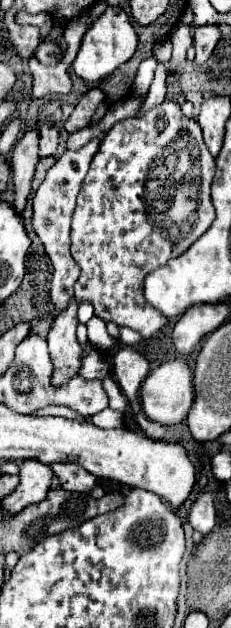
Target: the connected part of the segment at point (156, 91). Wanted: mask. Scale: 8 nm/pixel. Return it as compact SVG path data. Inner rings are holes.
M158 66L158 70L156 70L156 78L154 78L154 82L152 82L152 86L150 86L150 92L148 92L148 96L146 96L146 102L140 106L140 110L138 110L138 118L140 116L144 116L148 110L152 110L154 106L158 106L160 102L164 102L164 98L166 98L166 68L164 66Z

